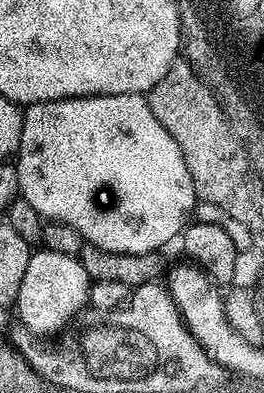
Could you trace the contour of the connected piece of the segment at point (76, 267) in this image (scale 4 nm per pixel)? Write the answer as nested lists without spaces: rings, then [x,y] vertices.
[[[48,247],[41,251],[31,251],[24,282],[20,282],[16,313],[24,327],[34,330],[35,335],[45,336],[64,327],[82,307],[87,307],[92,281],[78,256],[60,254]]]

